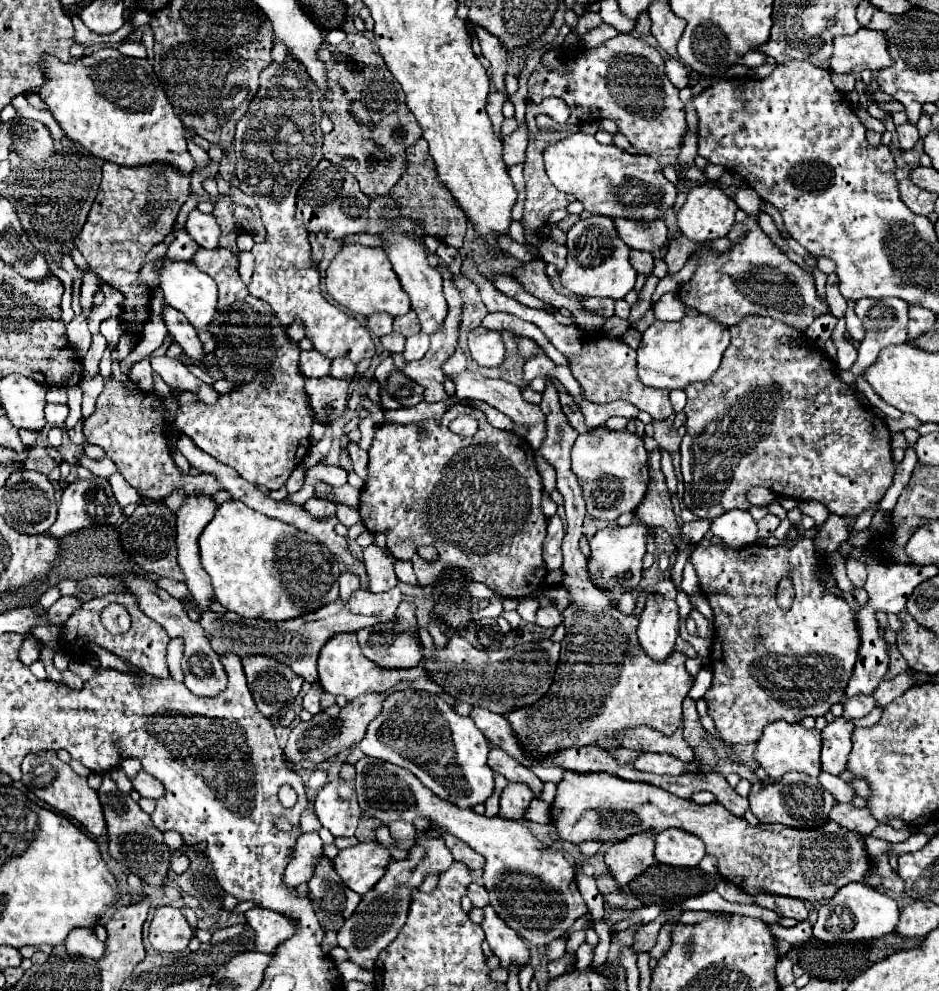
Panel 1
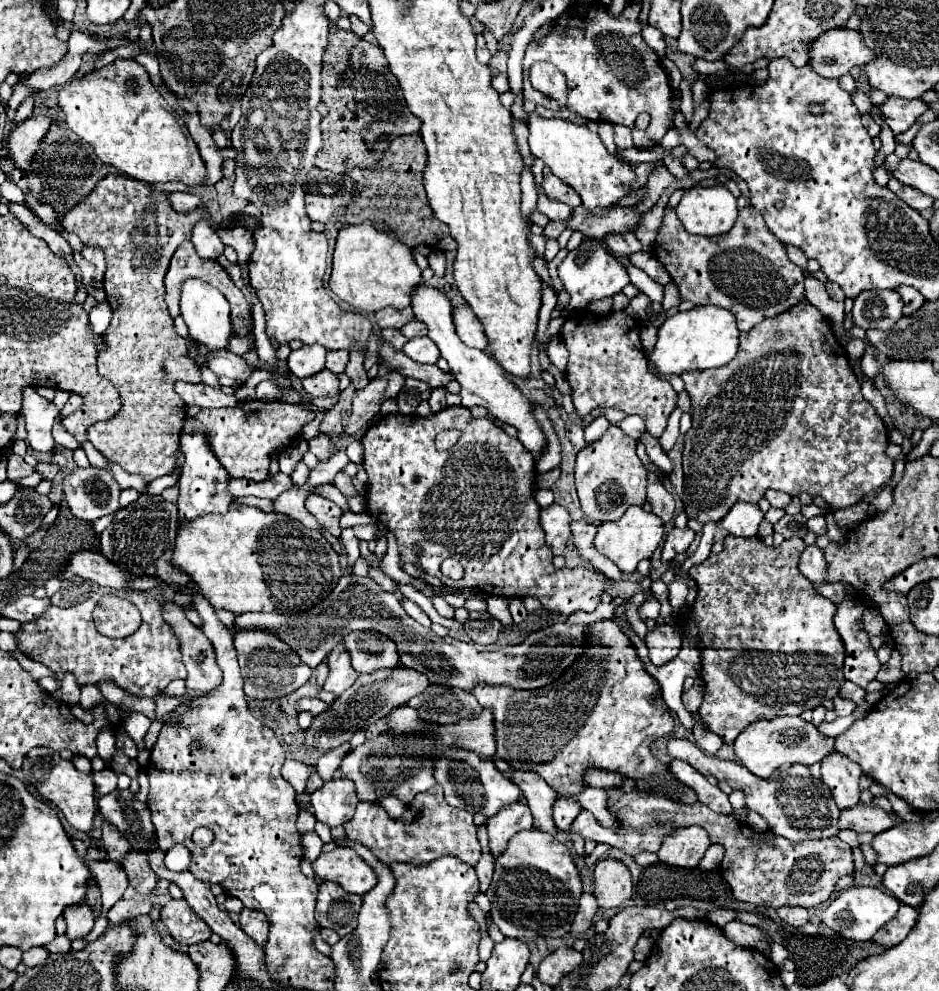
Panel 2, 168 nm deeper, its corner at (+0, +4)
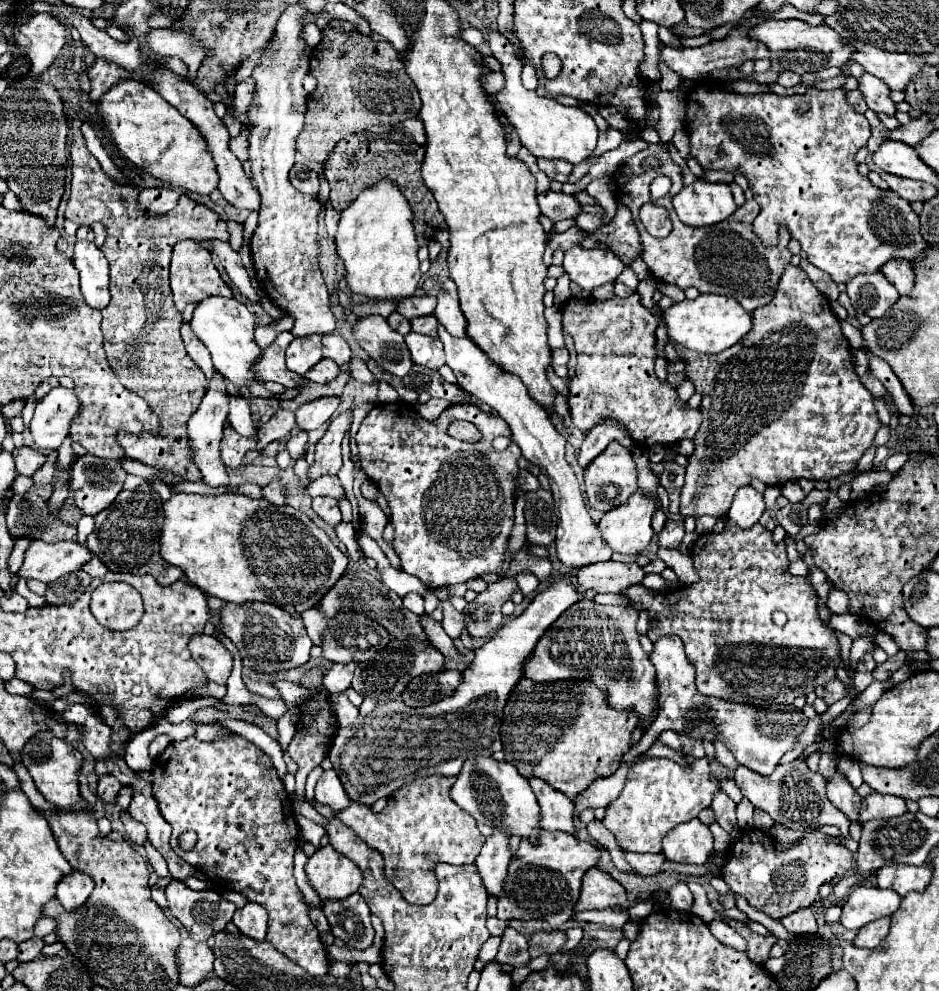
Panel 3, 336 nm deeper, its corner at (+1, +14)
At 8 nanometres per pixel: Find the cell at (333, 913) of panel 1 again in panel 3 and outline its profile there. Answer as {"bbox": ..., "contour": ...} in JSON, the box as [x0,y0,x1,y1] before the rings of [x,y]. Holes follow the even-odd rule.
{"bbox":[323,893,373,949],"contour":[[[359,893],[345,899],[323,901],[323,913],[329,919],[331,933],[353,949],[367,949],[373,943],[373,925],[369,905]]]}

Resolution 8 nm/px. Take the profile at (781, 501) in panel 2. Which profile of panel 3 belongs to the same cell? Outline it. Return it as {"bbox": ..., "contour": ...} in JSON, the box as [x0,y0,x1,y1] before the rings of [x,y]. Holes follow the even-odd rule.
{"bbox":[781,483,805,503],"contour":[[[787,483],[785,487],[781,487],[781,495],[787,497],[791,503],[799,503],[805,497],[805,493],[801,491],[801,487],[797,483]]]}

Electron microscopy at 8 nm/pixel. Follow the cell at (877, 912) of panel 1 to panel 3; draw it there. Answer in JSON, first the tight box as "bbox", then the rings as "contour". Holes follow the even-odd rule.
{"bbox":[841,885,901,931],"contour":[[[857,885],[841,907],[843,909],[841,925],[845,929],[859,931],[863,925],[879,917],[893,915],[899,909],[899,905],[901,905],[901,895],[895,893],[893,889]]]}

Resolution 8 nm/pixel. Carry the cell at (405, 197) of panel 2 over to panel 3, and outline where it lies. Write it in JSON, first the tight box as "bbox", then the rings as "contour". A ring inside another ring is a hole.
{"bbox":[325,117,449,255],"contour":[[[419,117],[407,119],[401,125],[377,125],[367,129],[367,133],[361,133],[359,137],[345,137],[325,163],[325,177],[331,185],[331,207],[339,213],[345,211],[359,197],[363,189],[387,177],[397,183],[399,191],[411,203],[415,233],[439,241],[443,253],[447,255],[449,251],[447,223],[443,221],[443,215],[439,213],[435,199],[431,197],[431,191],[423,185],[421,179],[423,153],[425,153],[425,129]]]}

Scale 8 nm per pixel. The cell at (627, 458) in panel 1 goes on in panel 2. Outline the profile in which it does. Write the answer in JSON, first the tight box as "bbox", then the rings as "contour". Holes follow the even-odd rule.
{"bbox":[576,425,648,521],"contour":[[[610,425],[608,431],[596,443],[590,443],[576,457],[576,491],[582,503],[586,517],[604,521],[620,519],[628,507],[644,505],[646,501],[646,479],[648,471],[642,467],[636,455],[636,441],[628,437],[616,425]]]}

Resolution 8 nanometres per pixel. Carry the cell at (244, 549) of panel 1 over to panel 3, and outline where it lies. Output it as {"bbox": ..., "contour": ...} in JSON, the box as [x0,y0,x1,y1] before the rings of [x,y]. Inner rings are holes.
{"bbox":[161,493,349,615],"contour":[[[175,493],[163,503],[165,525],[161,529],[161,555],[167,563],[183,569],[185,577],[203,593],[227,603],[263,601],[285,609],[291,615],[301,615],[311,609],[323,593],[327,593],[345,573],[349,559],[331,543],[303,511],[291,505],[273,505],[267,499],[253,499],[243,493],[223,495],[189,495]]]}

